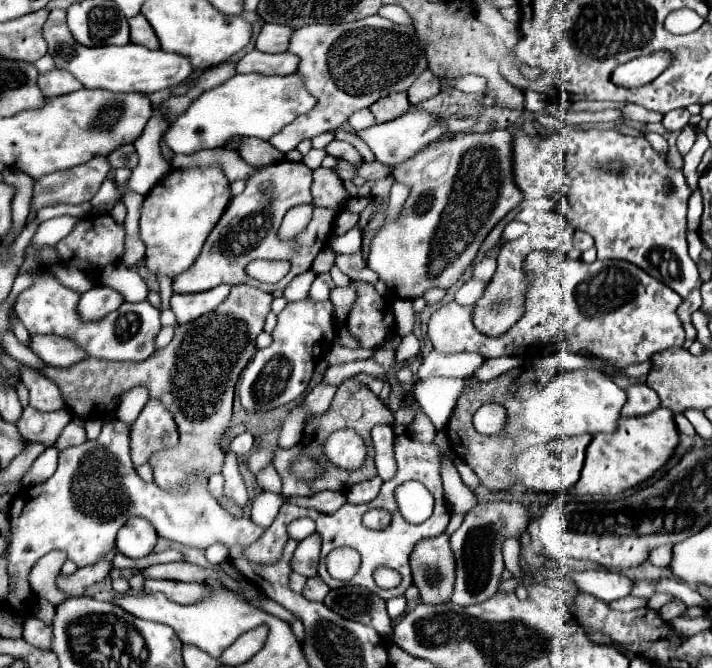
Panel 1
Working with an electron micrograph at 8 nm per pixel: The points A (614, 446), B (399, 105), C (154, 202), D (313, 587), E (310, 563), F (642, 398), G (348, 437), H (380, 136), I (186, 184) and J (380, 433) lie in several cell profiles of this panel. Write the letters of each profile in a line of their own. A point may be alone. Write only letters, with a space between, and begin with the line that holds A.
A
B
C I
D
E
F
G
H
J

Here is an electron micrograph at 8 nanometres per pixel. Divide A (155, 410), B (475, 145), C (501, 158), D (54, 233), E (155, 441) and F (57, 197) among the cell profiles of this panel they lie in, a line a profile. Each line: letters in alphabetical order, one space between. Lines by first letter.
A E
B C
D
F

